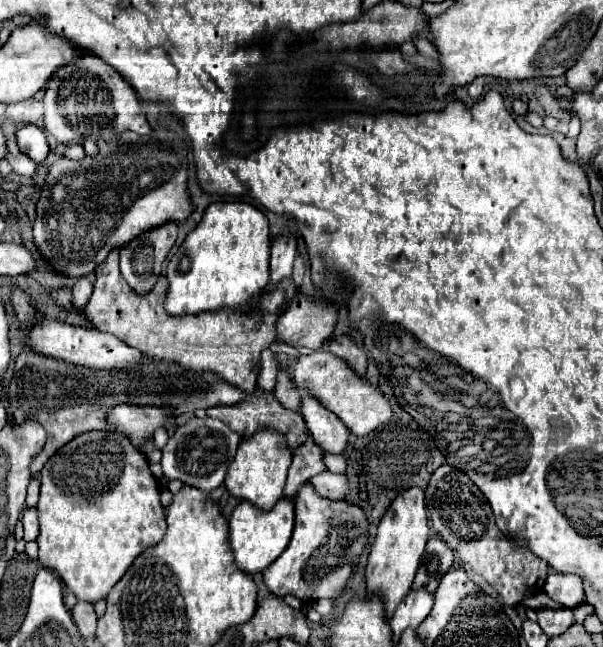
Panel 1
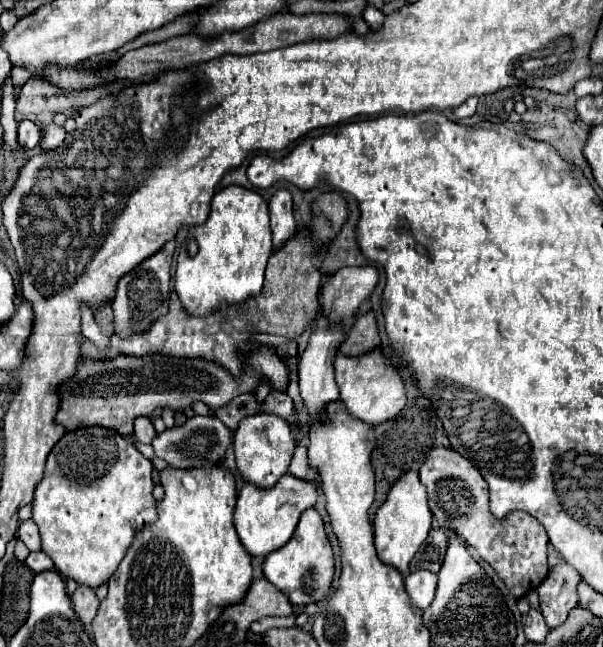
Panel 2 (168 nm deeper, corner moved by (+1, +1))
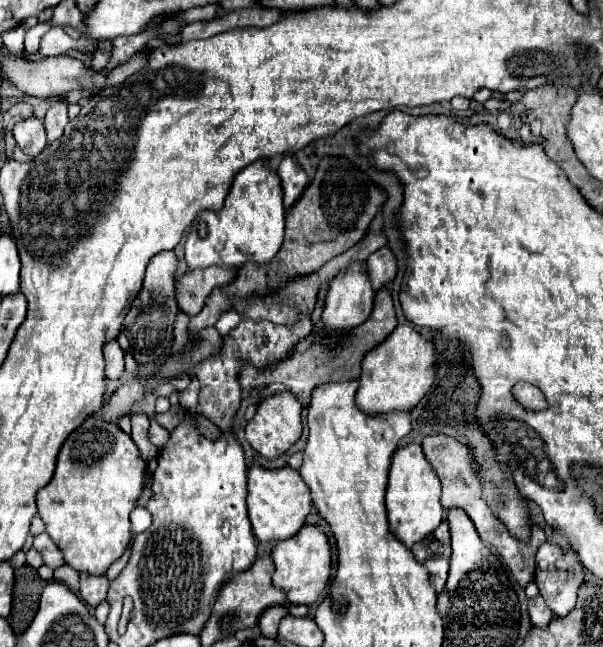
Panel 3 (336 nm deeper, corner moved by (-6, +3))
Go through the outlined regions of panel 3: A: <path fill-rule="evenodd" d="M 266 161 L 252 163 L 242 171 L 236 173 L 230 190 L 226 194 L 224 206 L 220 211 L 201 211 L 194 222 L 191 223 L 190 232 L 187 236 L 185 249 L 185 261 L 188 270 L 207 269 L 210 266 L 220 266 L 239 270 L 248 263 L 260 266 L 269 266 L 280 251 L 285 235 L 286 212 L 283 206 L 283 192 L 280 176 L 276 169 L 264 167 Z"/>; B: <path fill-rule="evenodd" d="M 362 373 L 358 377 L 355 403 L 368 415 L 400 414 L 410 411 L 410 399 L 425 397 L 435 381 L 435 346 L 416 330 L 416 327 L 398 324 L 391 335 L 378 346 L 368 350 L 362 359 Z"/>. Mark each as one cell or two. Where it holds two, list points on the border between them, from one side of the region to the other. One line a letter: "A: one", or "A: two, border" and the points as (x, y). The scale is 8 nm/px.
A: one
B: one

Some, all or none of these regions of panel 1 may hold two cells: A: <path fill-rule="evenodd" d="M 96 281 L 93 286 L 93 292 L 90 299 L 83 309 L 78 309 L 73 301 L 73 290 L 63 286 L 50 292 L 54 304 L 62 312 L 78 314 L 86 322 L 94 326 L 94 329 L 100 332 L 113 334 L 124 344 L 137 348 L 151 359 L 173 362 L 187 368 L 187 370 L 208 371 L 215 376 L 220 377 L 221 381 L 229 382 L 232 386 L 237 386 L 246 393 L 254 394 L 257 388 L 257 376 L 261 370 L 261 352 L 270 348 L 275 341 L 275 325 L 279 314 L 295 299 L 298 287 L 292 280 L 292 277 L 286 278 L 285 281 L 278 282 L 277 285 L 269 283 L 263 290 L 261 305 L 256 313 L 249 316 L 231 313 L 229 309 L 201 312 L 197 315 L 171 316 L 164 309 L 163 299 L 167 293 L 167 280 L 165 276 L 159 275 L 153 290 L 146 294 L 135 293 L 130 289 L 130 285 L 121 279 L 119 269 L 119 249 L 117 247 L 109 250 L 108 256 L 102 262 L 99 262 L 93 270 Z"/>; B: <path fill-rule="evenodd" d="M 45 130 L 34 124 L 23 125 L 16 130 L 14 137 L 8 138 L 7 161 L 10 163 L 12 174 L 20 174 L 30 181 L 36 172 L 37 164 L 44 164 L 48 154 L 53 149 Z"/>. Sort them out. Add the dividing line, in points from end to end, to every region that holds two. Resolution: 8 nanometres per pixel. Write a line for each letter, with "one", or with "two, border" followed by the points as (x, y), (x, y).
A: one
B: two, border (14, 136), (17, 147), (36, 164)

